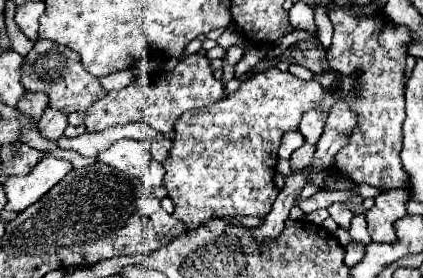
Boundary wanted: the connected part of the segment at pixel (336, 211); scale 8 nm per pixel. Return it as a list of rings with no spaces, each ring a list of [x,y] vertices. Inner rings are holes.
[[[332,203],[330,207],[328,207],[328,213],[330,213],[330,217],[340,225],[340,227],[350,227],[350,219],[352,219],[352,211],[348,209],[348,205],[346,203]]]

